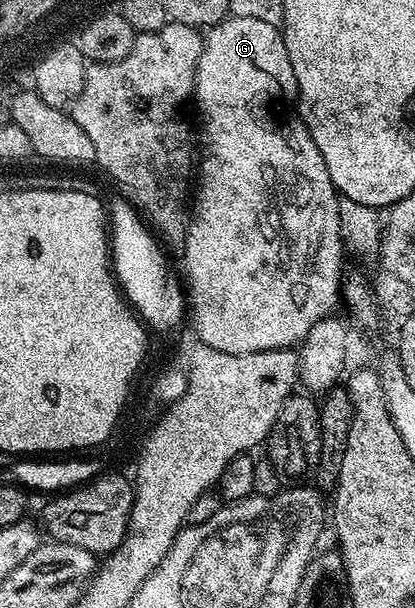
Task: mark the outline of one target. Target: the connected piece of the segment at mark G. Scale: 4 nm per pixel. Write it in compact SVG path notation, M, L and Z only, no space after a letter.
M227 16L216 26L212 27L204 35L205 47L199 58L197 65L197 79L193 85L193 94L195 95L195 102L197 98L197 110L201 113L201 142L205 147L200 147L199 154L199 174L201 170L201 179L196 179L195 182L195 201L191 206L191 221L185 232L185 241L183 249L185 249L185 278L187 283L187 310L191 315L193 314L193 330L197 333L196 341L202 346L210 346L219 352L231 352L232 354L242 354L243 352L263 352L264 350L287 350L296 347L307 336L307 332L311 332L311 328L315 328L315 324L319 320L330 317L334 313L333 310L342 301L342 283L343 273L341 274L341 265L345 262L345 254L347 255L347 247L343 241L341 233L341 221L339 220L339 204L337 199L339 197L337 189L333 187L331 176L327 172L327 164L323 164L323 156L319 156L319 148L315 148L315 140L311 140L309 130L302 122L300 113L295 109L295 72L291 68L291 60L287 56L287 48L285 47L285 40L282 31L278 27L267 24L263 20L251 20L250 18L234 18Z

